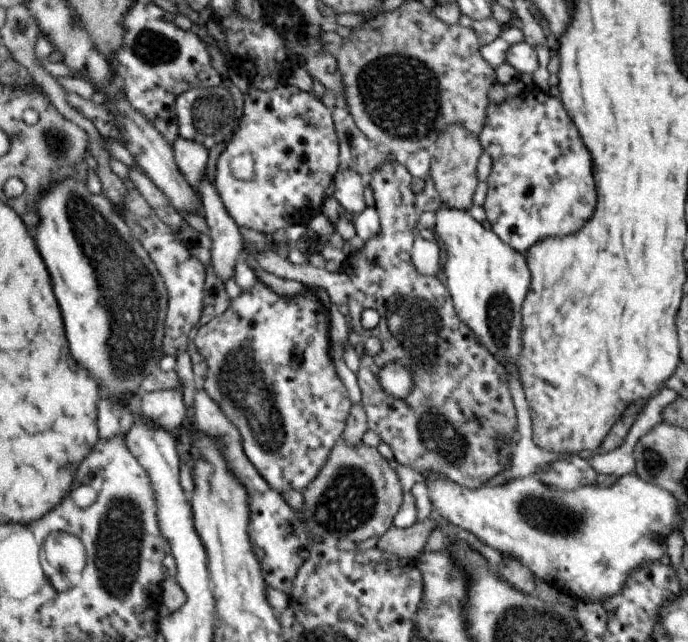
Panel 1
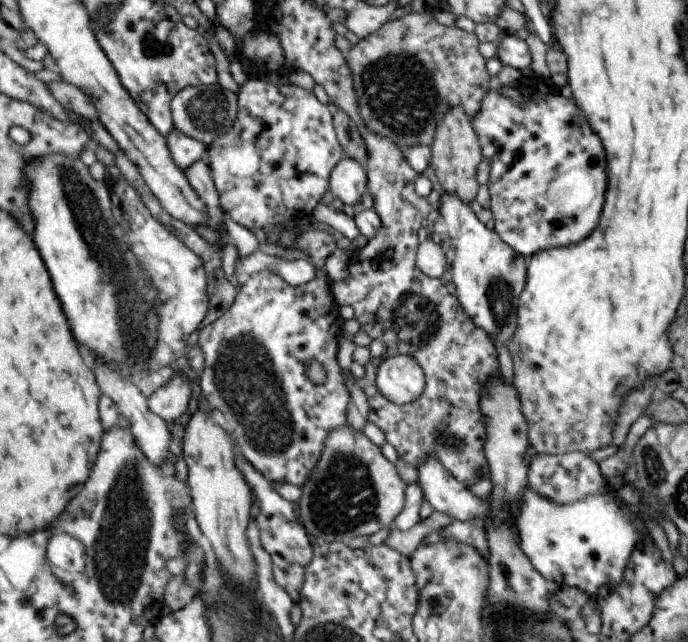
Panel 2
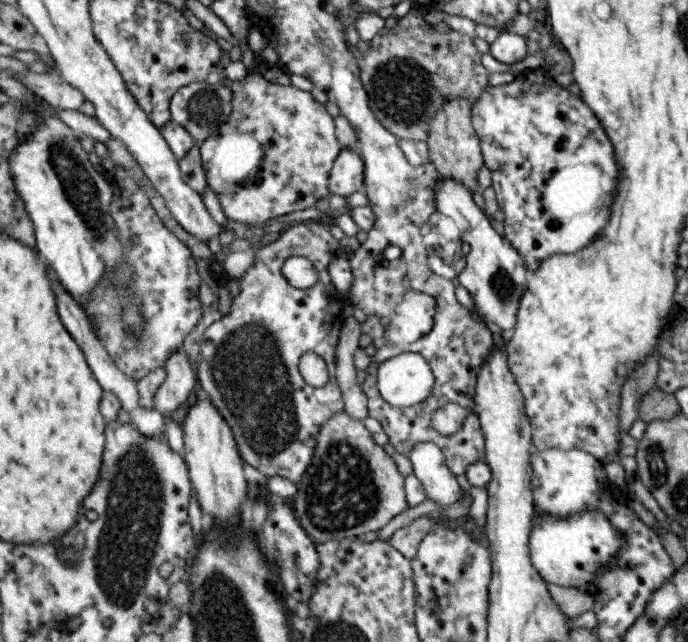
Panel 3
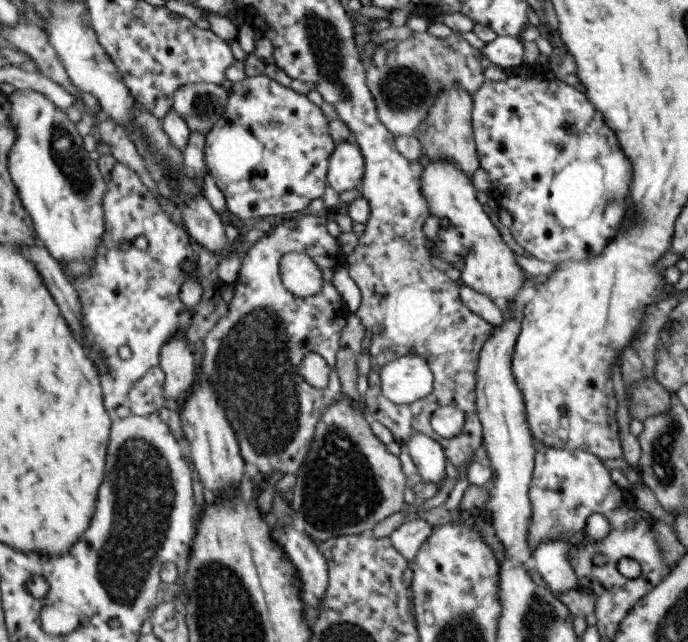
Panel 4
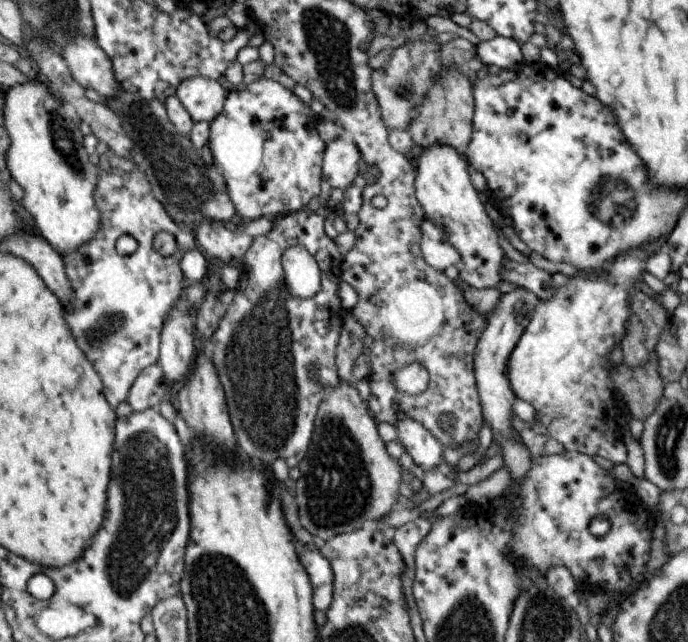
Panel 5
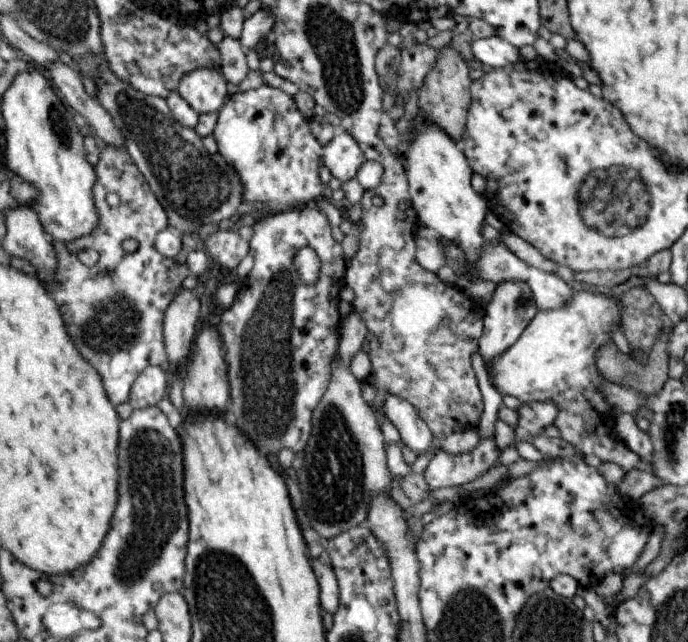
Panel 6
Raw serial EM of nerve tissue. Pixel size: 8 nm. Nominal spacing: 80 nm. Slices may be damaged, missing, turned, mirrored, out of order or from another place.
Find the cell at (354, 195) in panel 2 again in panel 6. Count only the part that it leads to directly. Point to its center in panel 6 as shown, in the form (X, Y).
(344, 157)

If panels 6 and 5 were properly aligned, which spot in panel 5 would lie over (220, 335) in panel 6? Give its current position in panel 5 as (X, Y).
(220, 335)

